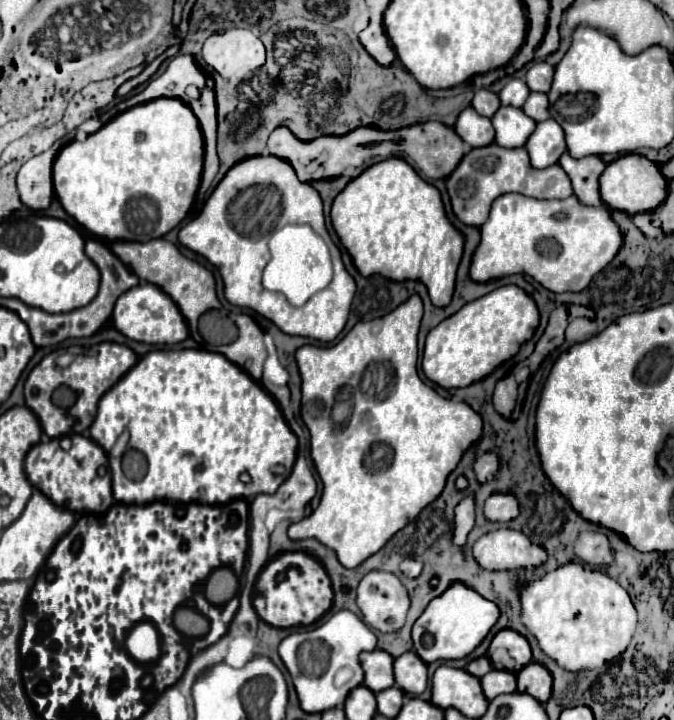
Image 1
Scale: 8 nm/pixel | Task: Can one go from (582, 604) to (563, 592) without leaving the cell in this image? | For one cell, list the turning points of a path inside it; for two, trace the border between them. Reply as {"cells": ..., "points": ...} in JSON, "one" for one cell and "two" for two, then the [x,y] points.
{"cells":"one","points":[[575,590]]}

